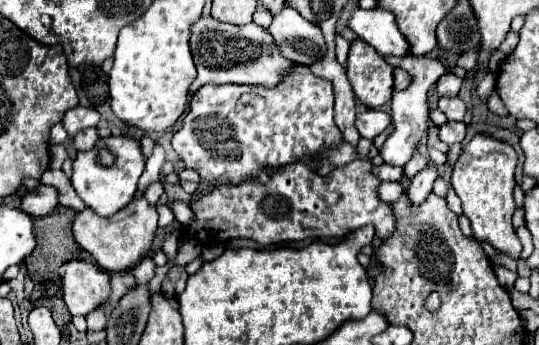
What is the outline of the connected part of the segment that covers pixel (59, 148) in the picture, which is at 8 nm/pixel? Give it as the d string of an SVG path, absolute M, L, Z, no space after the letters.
M52 145L50 154L50 167L61 169L65 159L68 157L64 145Z

